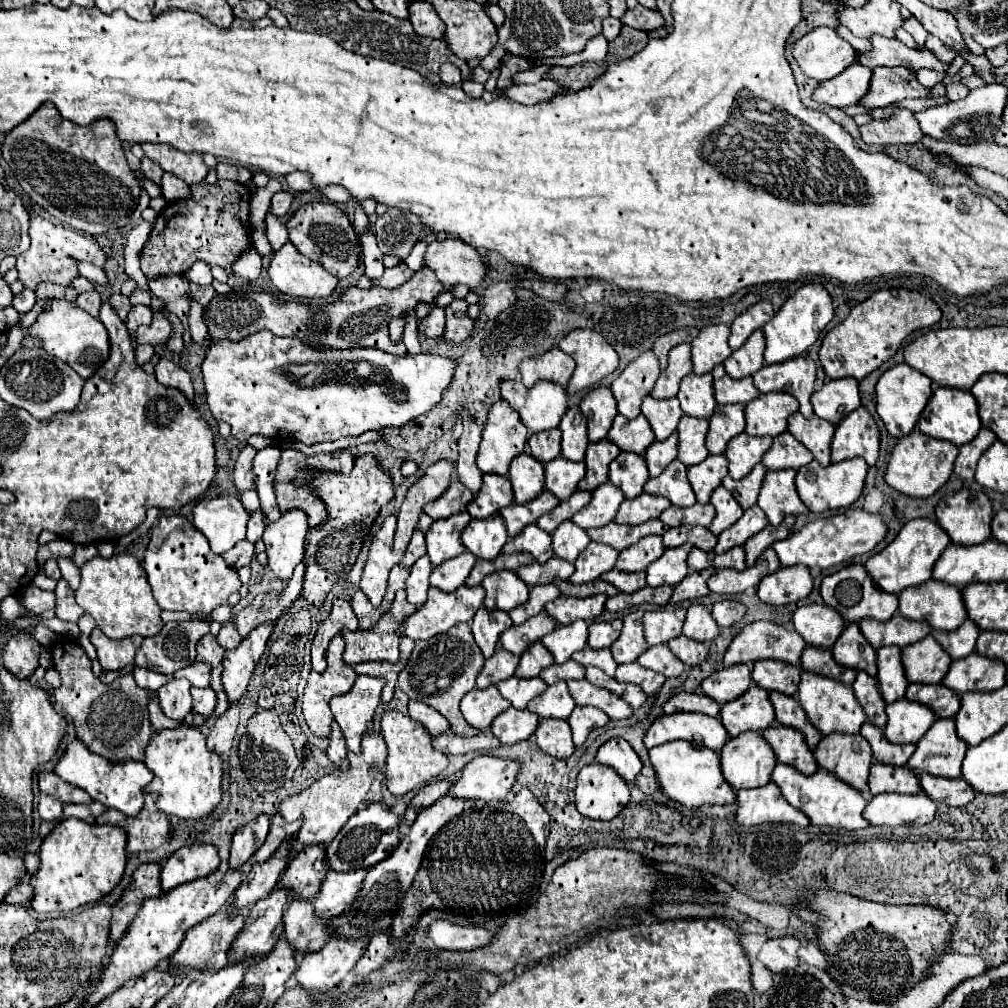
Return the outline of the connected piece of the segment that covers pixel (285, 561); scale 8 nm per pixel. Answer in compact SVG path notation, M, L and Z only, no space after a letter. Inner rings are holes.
M292 509L280 515L280 519L266 525L264 543L268 553L268 567L282 581L288 581L294 567L304 559L304 537L308 531L308 515L300 509Z

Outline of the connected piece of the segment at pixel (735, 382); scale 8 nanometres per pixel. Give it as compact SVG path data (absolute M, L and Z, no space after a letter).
M716 365L712 371L714 375L714 391L716 391L716 401L720 405L728 403L750 403L754 401L760 393L752 383L752 377L742 377L742 379L732 379L726 371L724 365Z

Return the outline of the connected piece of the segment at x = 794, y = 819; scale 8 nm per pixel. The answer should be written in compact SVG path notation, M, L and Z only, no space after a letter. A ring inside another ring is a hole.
M774 783L756 789L740 789L736 805L736 821L744 827L760 823L796 823L800 827L810 825L810 819L802 811L794 809Z

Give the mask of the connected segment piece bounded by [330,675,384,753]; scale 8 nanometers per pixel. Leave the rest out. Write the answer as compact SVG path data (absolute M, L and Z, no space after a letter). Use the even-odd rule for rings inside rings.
M360 675L346 695L330 699L334 719L342 729L348 751L352 753L360 753L360 739L368 727L368 721L372 721L376 707L380 705L382 687L384 679Z

